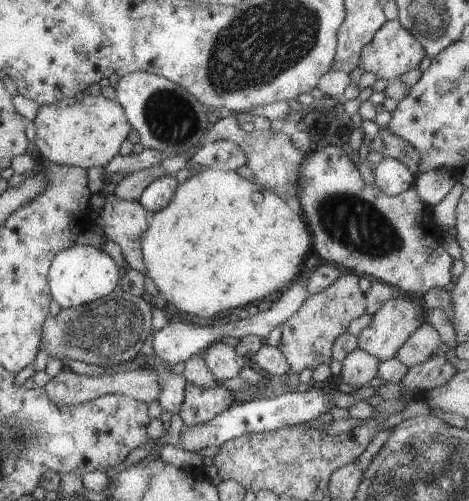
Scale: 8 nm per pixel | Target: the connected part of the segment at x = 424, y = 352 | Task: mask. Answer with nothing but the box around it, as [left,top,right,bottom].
[395,321,445,368]

